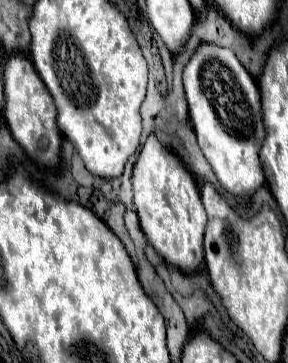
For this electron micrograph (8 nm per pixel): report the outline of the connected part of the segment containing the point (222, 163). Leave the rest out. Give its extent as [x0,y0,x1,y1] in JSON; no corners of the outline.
[184,43,266,205]

